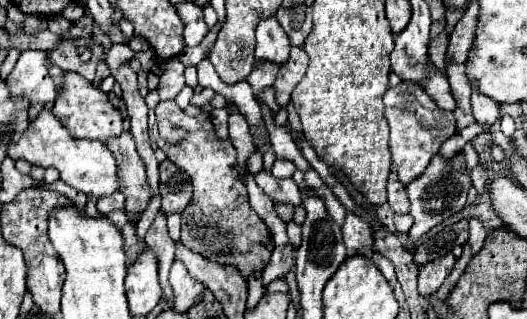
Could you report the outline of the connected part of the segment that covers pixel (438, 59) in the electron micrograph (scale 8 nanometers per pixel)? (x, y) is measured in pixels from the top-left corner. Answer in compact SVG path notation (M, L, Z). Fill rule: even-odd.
M442 31L431 41L429 46L429 56L431 61L444 74L446 74L444 60L449 39L450 36L445 31Z

